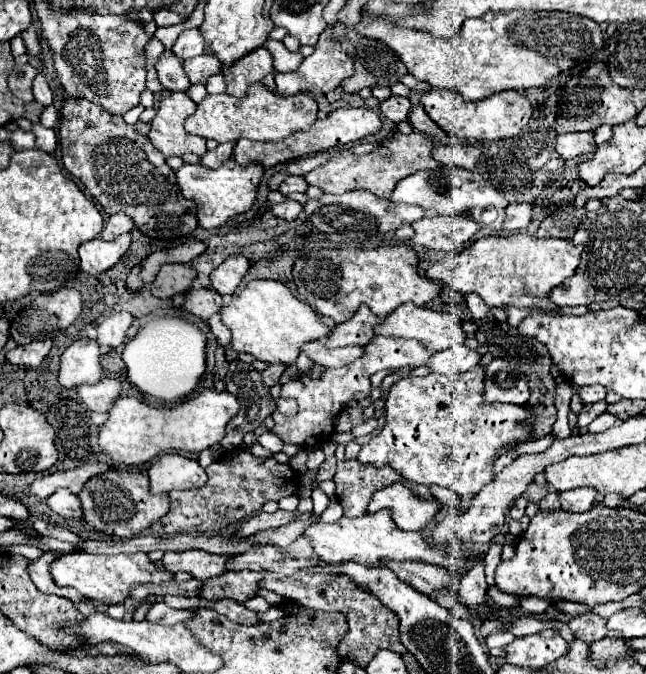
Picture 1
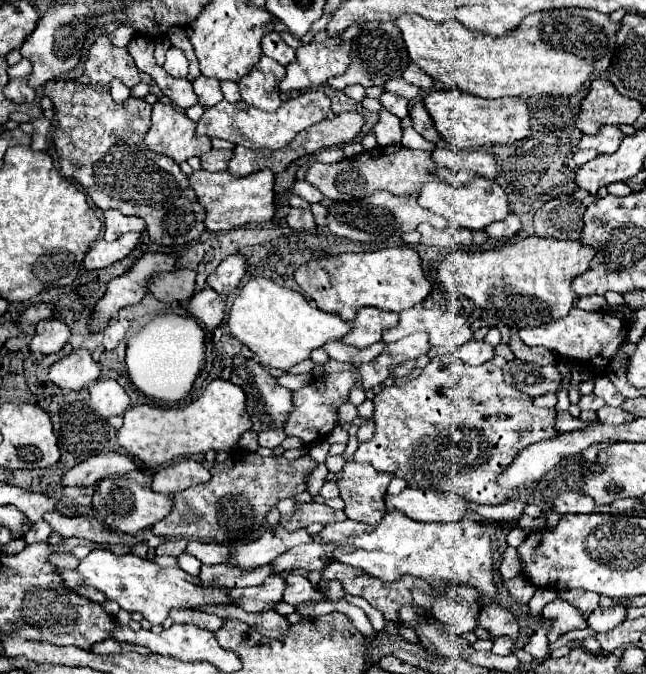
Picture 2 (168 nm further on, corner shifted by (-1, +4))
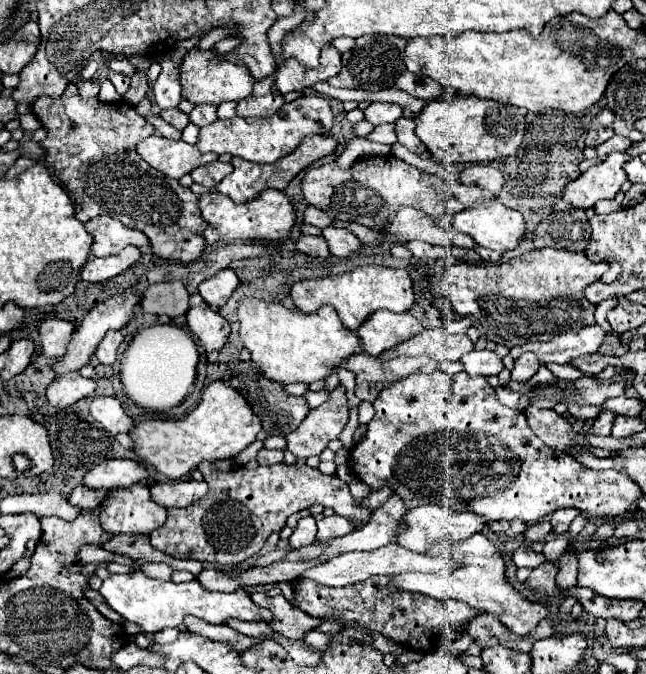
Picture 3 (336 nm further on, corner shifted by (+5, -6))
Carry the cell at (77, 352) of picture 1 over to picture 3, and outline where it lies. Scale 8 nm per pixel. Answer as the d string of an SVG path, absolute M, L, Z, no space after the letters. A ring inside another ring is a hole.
M71 372L71 374L63 374L57 376L49 388L47 388L47 400L53 408L63 410L67 406L73 406L75 402L79 402L81 398L87 398L95 392L97 384L95 380L83 378L79 376L79 372Z

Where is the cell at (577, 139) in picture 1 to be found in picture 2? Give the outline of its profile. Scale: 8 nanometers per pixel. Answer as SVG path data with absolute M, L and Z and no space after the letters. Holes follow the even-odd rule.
M603 126L599 128L599 134L593 136L581 136L577 148L595 148L597 152L615 152L619 146L619 140L623 138L623 134L617 130L617 126Z

